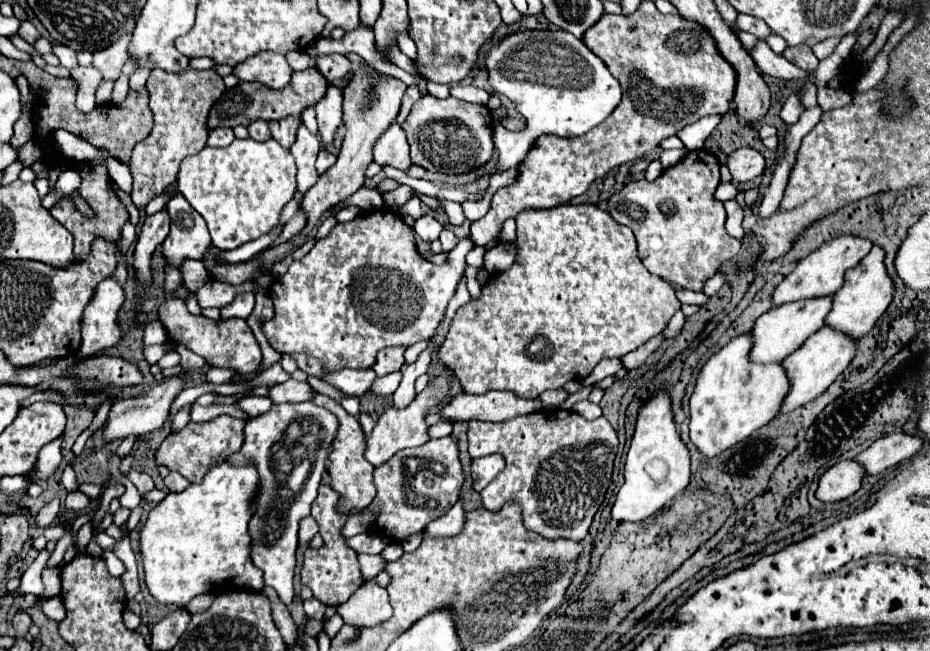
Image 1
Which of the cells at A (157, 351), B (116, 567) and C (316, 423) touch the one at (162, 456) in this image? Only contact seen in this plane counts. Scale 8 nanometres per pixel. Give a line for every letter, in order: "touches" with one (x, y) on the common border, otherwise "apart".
A: apart
B: apart
C: touches (242, 444)

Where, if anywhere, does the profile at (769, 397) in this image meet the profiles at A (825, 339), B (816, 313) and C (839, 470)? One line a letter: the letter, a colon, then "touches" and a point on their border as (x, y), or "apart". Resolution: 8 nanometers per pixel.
A: touches (787, 389)
B: touches (755, 361)
C: apart

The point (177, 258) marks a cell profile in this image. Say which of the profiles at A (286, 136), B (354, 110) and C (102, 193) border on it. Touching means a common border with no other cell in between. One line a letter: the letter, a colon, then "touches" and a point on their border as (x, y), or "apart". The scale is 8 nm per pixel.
A: apart
B: touches (206, 252)
C: apart

